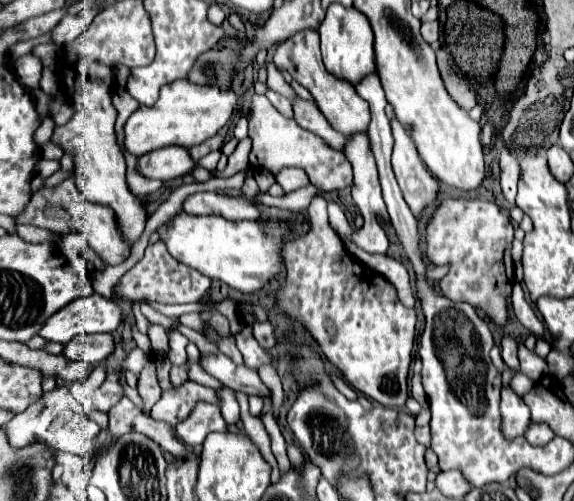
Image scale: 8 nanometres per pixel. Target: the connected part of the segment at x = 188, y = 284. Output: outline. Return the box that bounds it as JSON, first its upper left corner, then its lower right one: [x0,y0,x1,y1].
[116,240,210,304]

